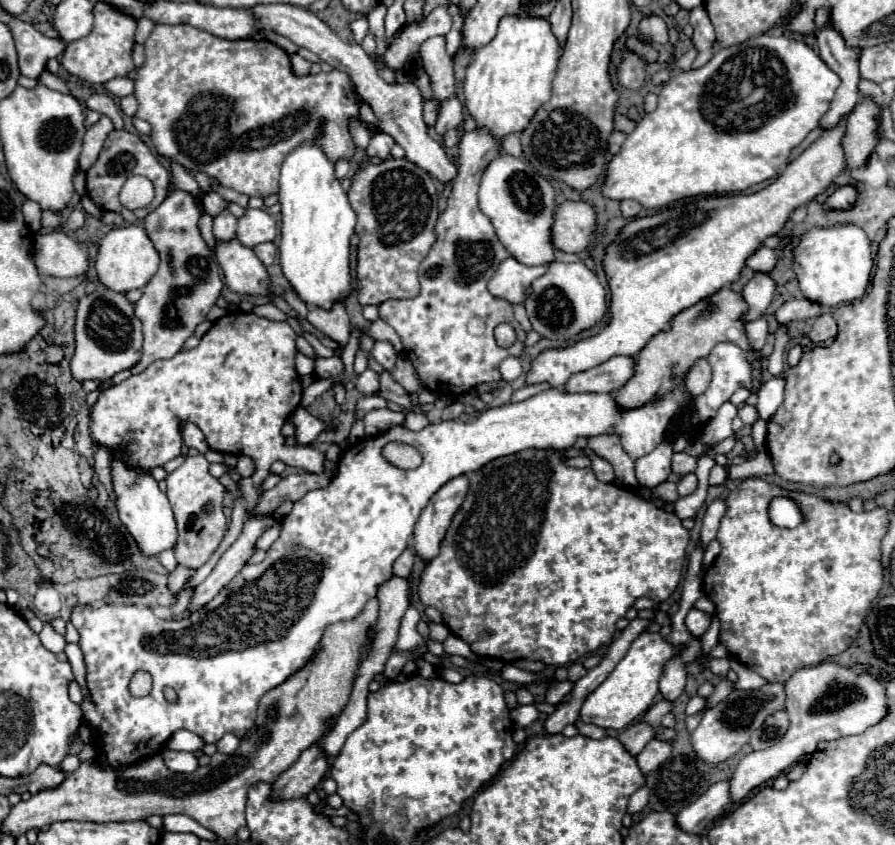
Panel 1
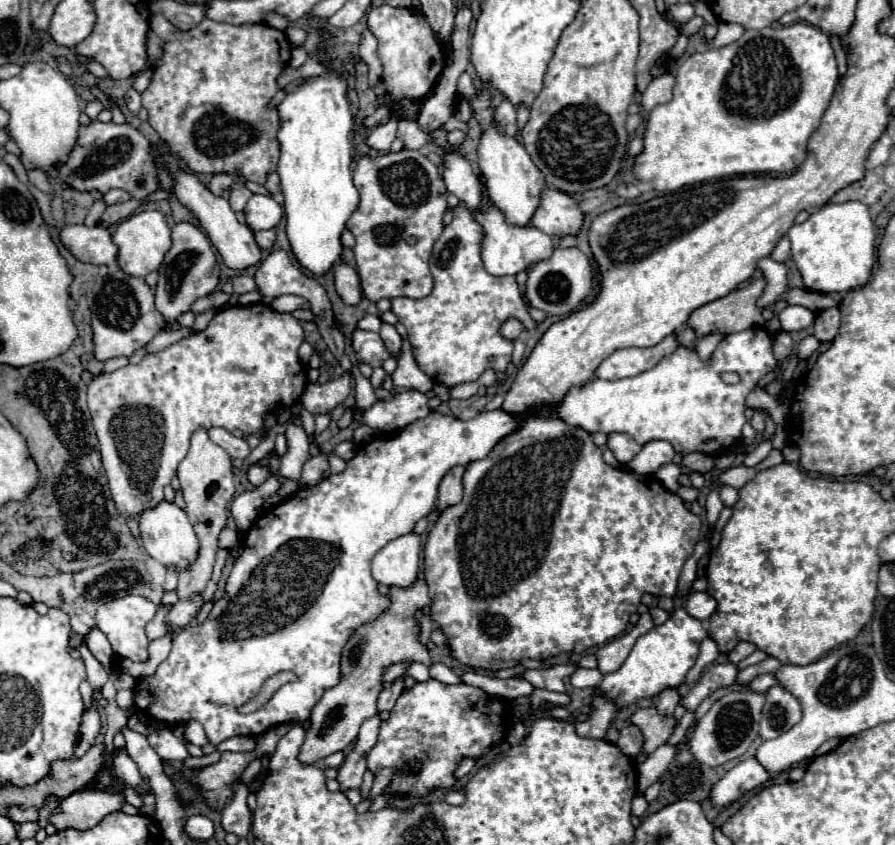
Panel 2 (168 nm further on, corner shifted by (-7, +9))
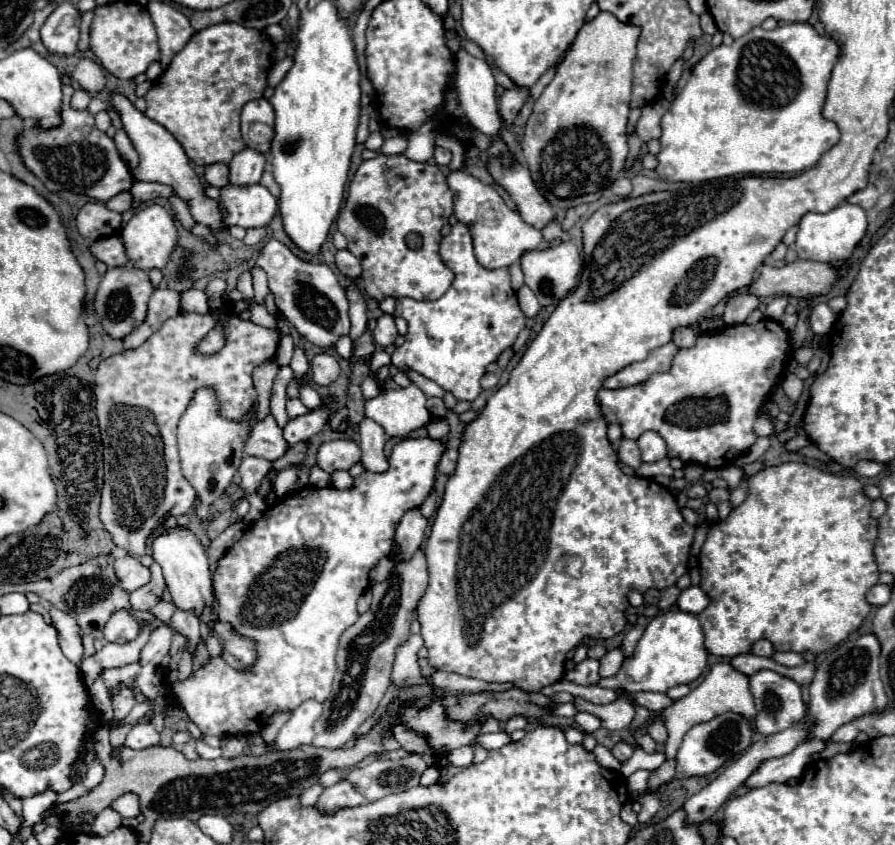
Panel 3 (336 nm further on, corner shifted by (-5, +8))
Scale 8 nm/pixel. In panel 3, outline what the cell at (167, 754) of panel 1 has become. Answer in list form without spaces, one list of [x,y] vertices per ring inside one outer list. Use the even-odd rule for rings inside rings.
[[[149,722],[133,724],[133,728],[129,730],[129,734],[125,738],[125,746],[133,748],[133,750],[143,750],[143,748],[155,746],[159,742],[161,742],[161,736],[155,732],[155,728]]]

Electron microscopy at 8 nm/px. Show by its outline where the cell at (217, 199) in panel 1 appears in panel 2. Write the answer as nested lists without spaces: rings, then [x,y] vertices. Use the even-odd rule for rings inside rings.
[[[225,173],[213,175],[213,179],[211,179],[211,183],[209,183],[209,191],[219,197],[219,195],[223,195],[223,191],[227,191],[227,189],[233,185],[233,181],[235,181],[233,175],[225,175]]]

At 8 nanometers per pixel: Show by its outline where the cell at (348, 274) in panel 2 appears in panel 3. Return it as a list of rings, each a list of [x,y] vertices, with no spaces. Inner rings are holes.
[[[339,250],[335,256],[335,264],[337,264],[339,272],[351,280],[361,276],[361,264],[349,250]]]

